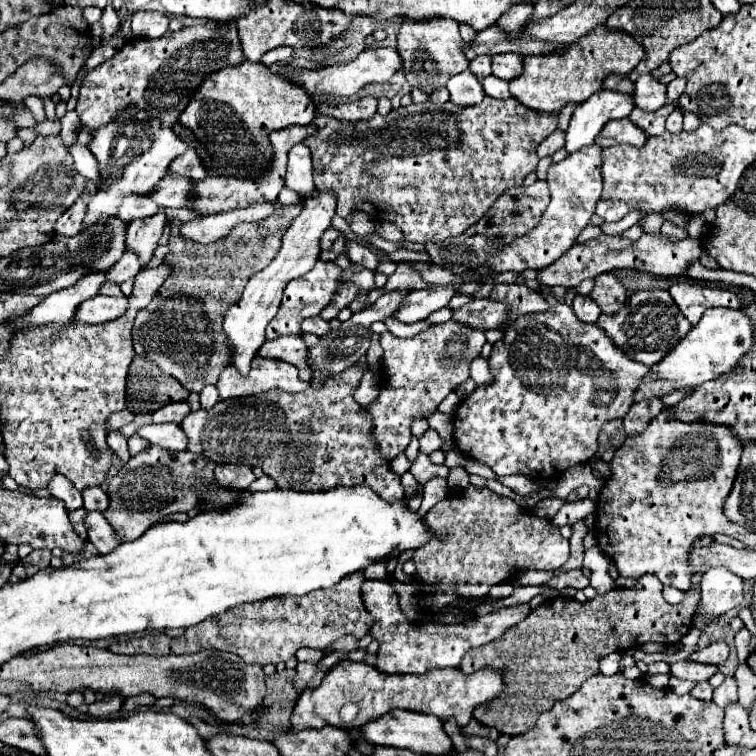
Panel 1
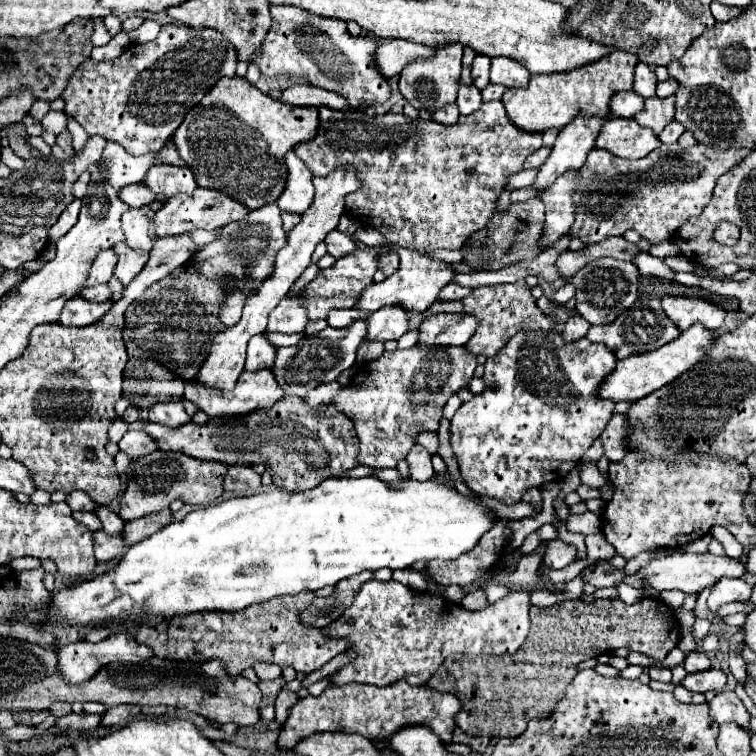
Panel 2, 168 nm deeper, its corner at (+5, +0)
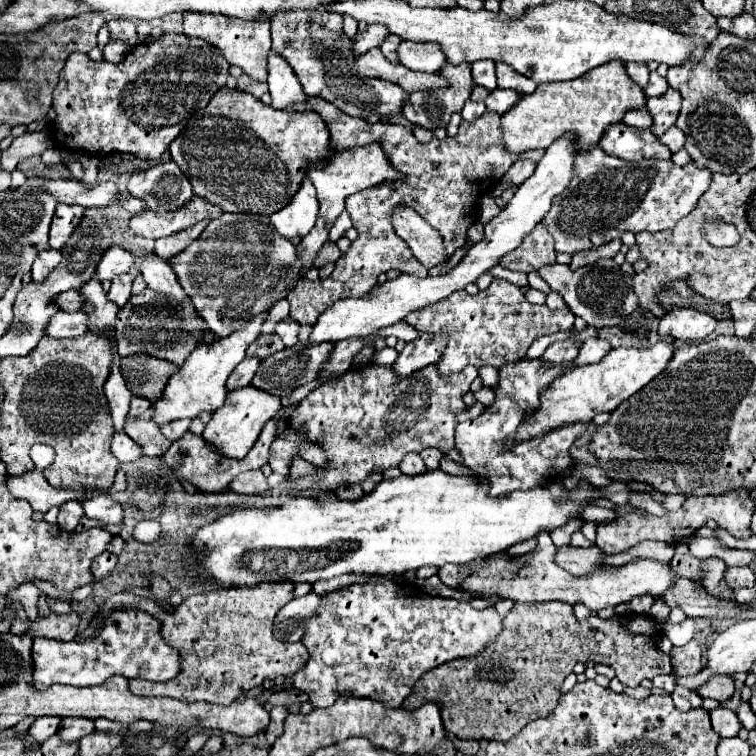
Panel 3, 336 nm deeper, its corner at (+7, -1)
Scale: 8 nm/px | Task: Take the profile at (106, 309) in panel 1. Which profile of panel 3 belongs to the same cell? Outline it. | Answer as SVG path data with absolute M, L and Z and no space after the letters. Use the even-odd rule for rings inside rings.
M57 311L57 315L53 315L49 319L49 327L45 331L45 335L53 337L53 339L65 339L65 337L79 337L85 335L85 315L81 311L75 313L65 313L65 311Z

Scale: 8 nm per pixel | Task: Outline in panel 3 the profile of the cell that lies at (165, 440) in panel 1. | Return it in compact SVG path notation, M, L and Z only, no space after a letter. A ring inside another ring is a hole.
M115 431L111 439L111 453L121 461L121 463L131 463L141 457L141 447L133 443L125 433Z

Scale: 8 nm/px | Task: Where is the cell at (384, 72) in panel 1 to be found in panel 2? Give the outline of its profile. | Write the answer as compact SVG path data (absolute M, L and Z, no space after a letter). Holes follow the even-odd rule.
M385 40L385 44L377 46L373 54L373 62L379 68L379 74L389 80L393 76L399 76L403 66L413 58L421 58L421 56L427 58L431 54L433 54L431 48L423 44L415 44L407 40Z

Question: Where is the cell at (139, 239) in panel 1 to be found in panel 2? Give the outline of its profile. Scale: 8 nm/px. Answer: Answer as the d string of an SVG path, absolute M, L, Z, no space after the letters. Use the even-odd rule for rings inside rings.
M119 242L113 246L115 254L117 254L117 266L115 266L115 276L121 280L123 286L127 286L131 282L131 278L135 278L135 274L139 274L139 270L143 270L143 266L149 260L147 252L139 252L127 246L127 242Z

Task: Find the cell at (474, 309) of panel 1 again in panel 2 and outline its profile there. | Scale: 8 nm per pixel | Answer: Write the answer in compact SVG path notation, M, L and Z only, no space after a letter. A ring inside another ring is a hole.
M431 314L421 324L419 344L423 346L461 346L471 340L479 322L473 314Z

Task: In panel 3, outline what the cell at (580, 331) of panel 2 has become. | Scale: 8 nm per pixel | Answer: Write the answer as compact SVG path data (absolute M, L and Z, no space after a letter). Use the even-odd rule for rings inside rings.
M555 341L547 347L547 351L541 355L541 359L545 363L553 363L553 365L567 365L569 361L573 363L579 355L579 349L575 347L573 341Z

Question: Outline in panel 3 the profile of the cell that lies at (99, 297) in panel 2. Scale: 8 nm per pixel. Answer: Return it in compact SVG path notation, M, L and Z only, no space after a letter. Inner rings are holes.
M63 291L55 297L55 305L61 311L79 311L81 309L81 295L77 291Z

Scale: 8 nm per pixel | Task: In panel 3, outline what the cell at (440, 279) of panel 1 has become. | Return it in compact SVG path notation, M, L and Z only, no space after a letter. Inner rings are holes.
M601 259L593 265L581 267L577 271L571 271L569 265L555 263L555 265L541 267L537 273L547 281L547 285L553 291L561 293L567 307L575 315L585 319L587 325L591 325L591 327L599 329L599 327L617 325L619 319L629 317L637 309L637 297L633 293L633 279L631 279L631 275L623 273L613 259Z

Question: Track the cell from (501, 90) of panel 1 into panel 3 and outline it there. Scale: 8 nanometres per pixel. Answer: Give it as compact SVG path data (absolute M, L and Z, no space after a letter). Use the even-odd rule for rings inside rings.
M495 89L489 93L485 105L487 105L487 111L495 111L499 115L507 113L517 101L519 101L521 93L517 91L509 91L509 89Z

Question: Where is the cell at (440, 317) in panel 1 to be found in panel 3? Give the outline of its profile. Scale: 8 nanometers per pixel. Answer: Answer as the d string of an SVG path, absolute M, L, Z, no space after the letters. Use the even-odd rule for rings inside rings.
M385 347L385 349L379 349L379 351L375 349L371 363L375 363L375 365L393 365L395 359L397 359L397 351L391 349L391 347Z

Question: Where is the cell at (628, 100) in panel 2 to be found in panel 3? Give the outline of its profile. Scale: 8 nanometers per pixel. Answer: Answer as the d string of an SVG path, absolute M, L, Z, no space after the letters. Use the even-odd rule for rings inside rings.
M629 111L629 115L625 115L623 123L627 123L629 127L635 127L635 129L649 129L653 125L653 119L649 115L649 111Z

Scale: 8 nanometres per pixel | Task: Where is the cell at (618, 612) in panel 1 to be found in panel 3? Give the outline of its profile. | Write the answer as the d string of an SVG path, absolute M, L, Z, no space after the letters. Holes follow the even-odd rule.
M552 601L539 605L521 605L517 603L509 615L503 619L503 631L493 639L479 655L463 657L449 661L433 671L427 671L413 687L411 695L403 701L401 707L413 711L425 703L437 703L441 707L443 727L449 733L455 733L461 739L495 739L509 741L515 737L529 721L549 715L555 701L559 701L559 685L571 673L575 663L603 663L615 669L617 679L625 687L637 687L643 679L653 679L663 673L671 673L671 659L655 644L658 639L658 624L649 615L631 613L620 618L620 625L613 621L603 621L597 615L591 615L585 621L577 621L573 607L567 603Z

